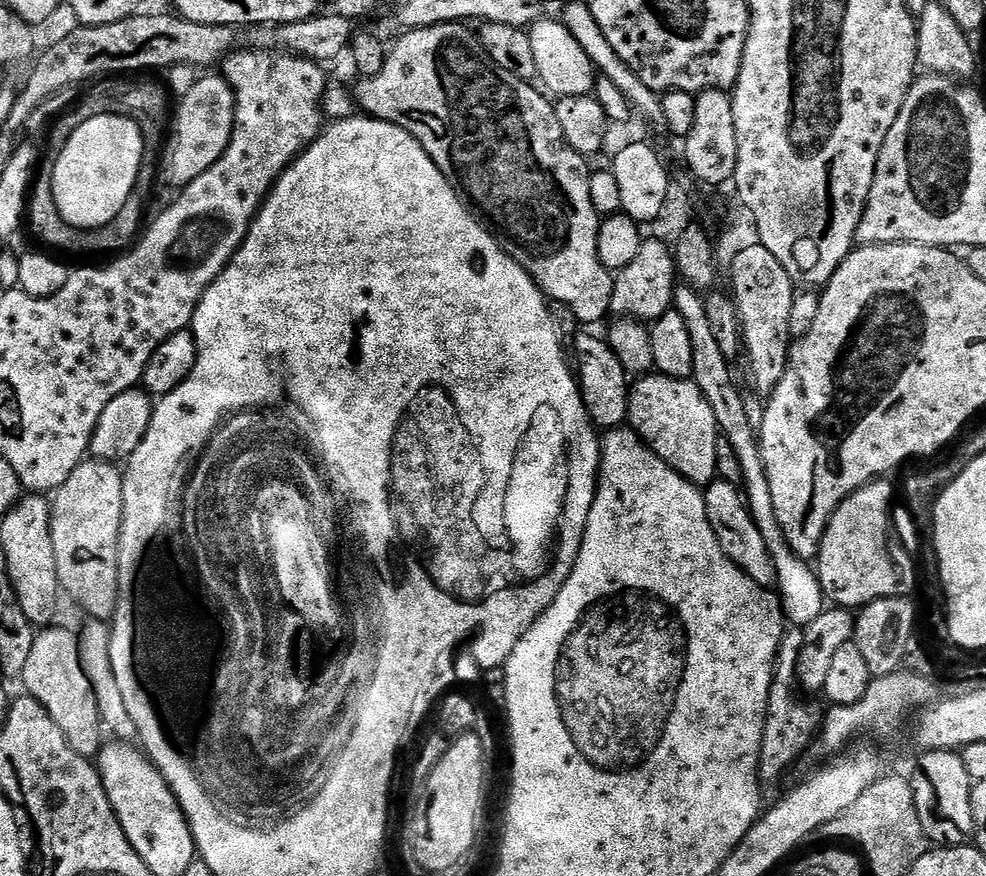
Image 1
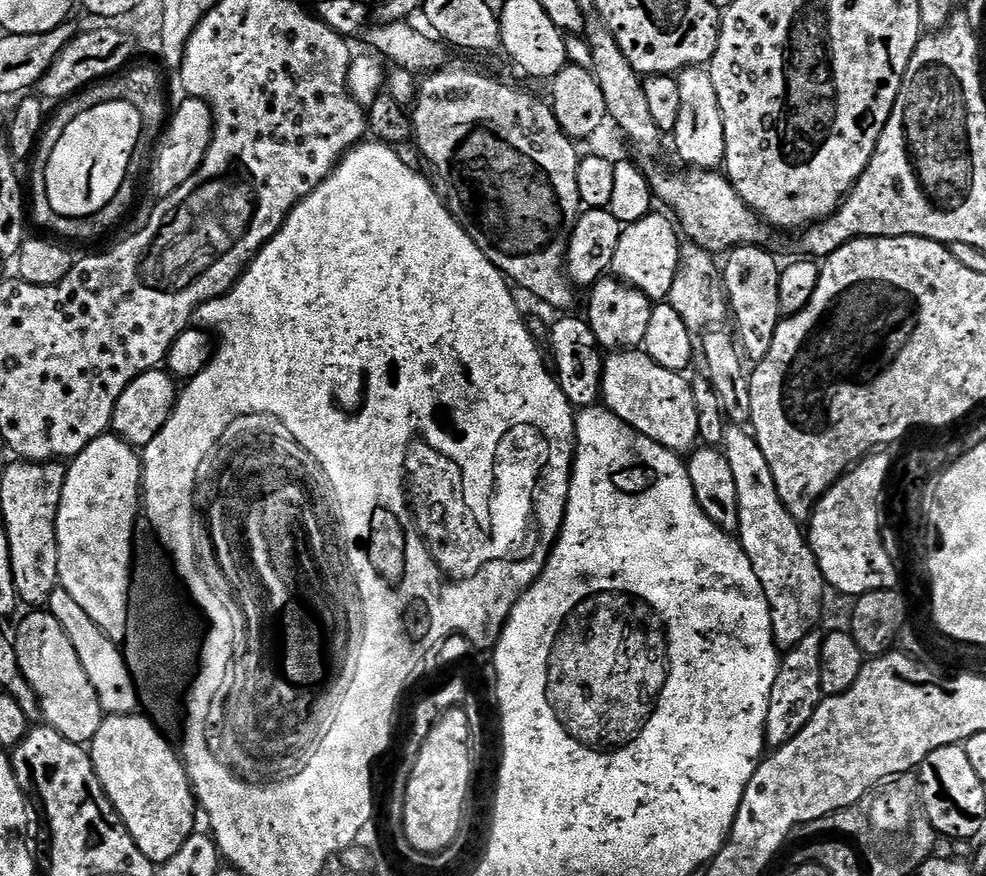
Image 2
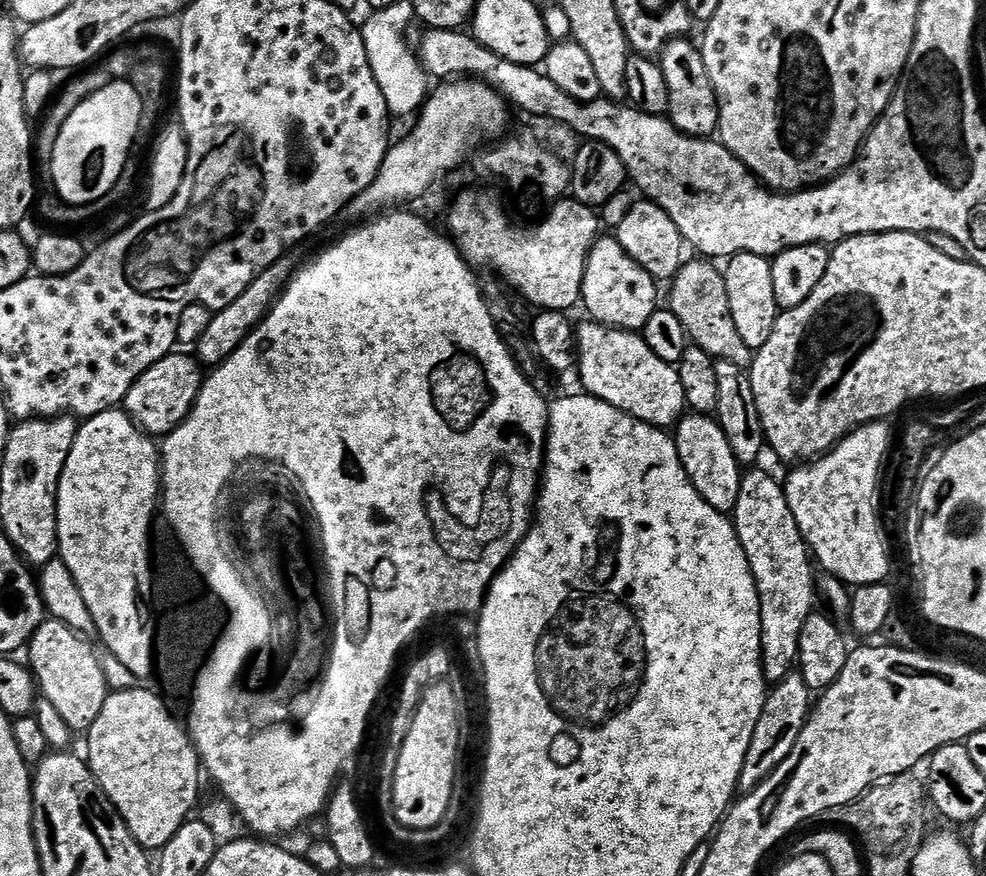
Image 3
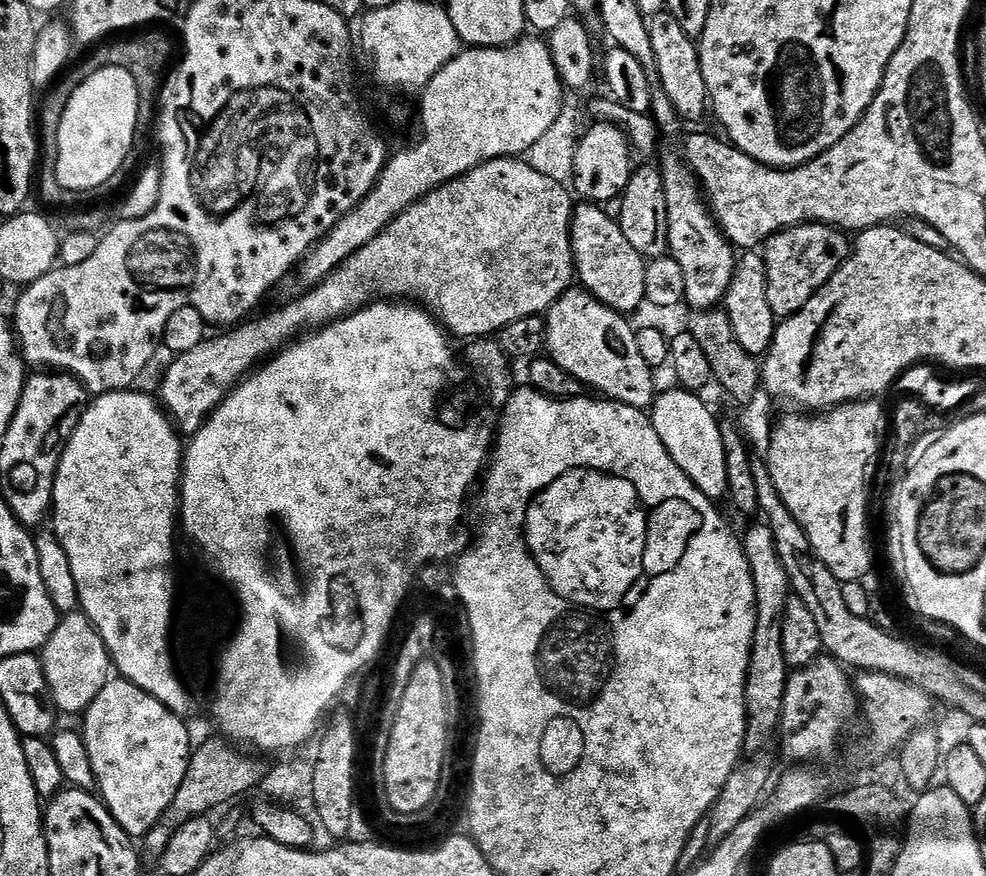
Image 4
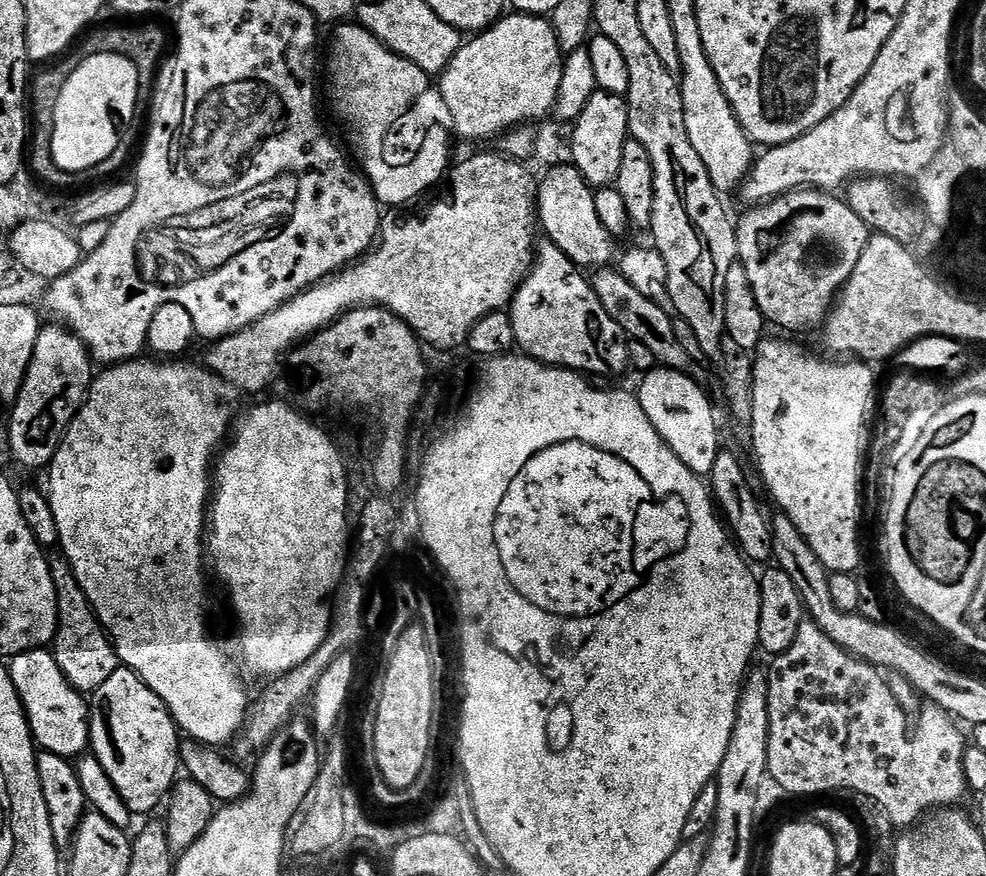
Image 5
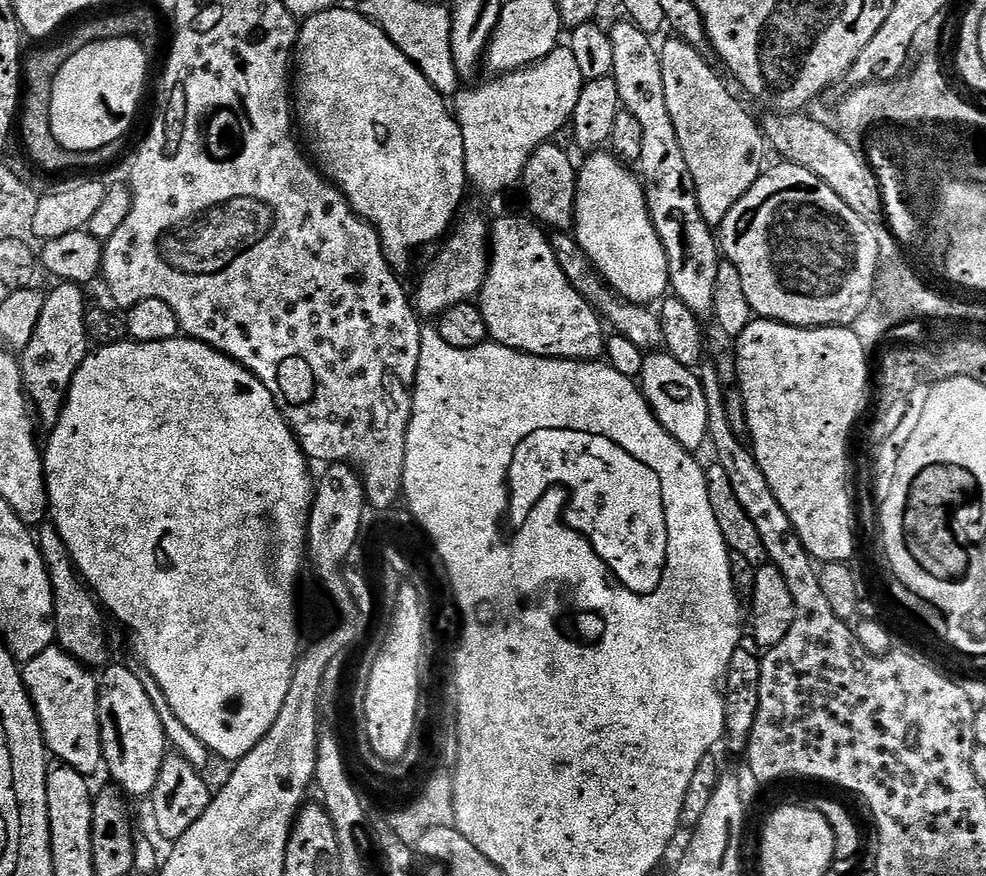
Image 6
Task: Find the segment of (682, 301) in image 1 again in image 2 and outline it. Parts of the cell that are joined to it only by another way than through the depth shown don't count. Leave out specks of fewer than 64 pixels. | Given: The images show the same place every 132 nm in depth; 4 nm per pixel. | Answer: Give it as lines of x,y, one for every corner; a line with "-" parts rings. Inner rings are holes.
728,424
724,430
722,451
730,462
734,482
738,486
738,539
750,558
754,574
762,582
762,590
772,611
772,633
776,647
792,649
817,627
824,608
826,585
824,575
812,553
801,525
786,510
770,474
770,462
758,446
755,435
747,427

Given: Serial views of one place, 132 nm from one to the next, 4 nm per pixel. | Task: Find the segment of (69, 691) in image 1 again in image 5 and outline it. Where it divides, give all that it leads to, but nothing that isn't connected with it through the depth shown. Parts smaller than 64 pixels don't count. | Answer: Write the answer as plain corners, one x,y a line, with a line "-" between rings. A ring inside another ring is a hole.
63,558
51,561
52,577
56,587
56,601
60,611
60,621
56,627
56,639
54,641
54,655
62,674
82,694
95,694
100,686
121,667
120,659
116,657
116,648
104,627
100,625
100,619
90,606
82,586
72,573
72,567

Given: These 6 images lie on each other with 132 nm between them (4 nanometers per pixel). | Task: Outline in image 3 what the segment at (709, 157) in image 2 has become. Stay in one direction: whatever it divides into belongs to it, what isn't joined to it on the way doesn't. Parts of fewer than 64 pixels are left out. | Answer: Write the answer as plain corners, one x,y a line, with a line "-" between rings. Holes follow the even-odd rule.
688,38
672,40
658,56
660,69
666,78
666,90
670,90
667,115
672,125
687,136
712,138
717,135
720,127
718,102
714,86
710,82
710,74
706,74
706,62
699,47
690,41

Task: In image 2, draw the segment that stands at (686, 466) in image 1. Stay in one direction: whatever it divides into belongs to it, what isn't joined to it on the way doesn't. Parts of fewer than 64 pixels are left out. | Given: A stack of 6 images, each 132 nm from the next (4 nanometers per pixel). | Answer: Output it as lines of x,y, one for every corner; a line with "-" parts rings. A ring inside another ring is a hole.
616,350
605,359
600,390
603,407
609,408
618,418
622,418
622,422
626,422
646,438
666,446
666,450
677,454
688,454
697,447
700,439
698,413
687,375
666,370
666,366
658,366
658,362
651,360
642,350

